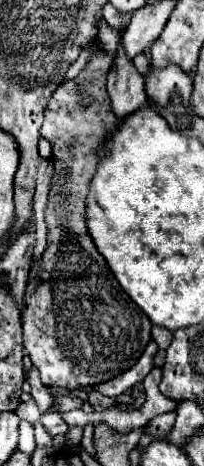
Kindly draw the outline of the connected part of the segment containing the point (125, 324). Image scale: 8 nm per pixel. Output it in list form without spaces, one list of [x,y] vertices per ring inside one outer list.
[[[104,52],[90,58],[88,66],[74,78],[64,82],[52,94],[52,100],[44,112],[44,124],[40,134],[52,144],[52,188],[46,208],[46,224],[48,224],[48,246],[38,266],[30,272],[30,284],[24,296],[22,310],[22,332],[24,332],[24,348],[32,360],[32,364],[40,370],[40,378],[46,386],[64,386],[68,390],[96,386],[116,378],[134,366],[150,342],[150,320],[146,314],[128,298],[128,294],[120,288],[114,274],[108,270],[106,260],[96,250],[84,222],[86,198],[90,192],[90,182],[98,168],[98,148],[108,142],[112,132],[118,128],[116,118],[110,108],[110,100],[106,94],[106,74],[112,58]]]

